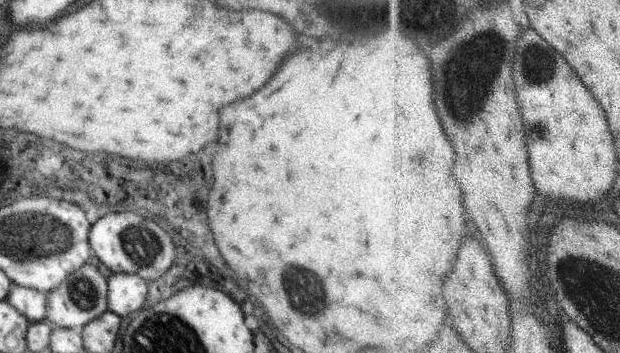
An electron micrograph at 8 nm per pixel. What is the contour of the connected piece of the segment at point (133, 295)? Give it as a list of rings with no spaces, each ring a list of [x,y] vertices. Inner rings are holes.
[[[116,273],[106,279],[108,309],[120,318],[141,309],[147,297],[148,282],[135,274]]]

